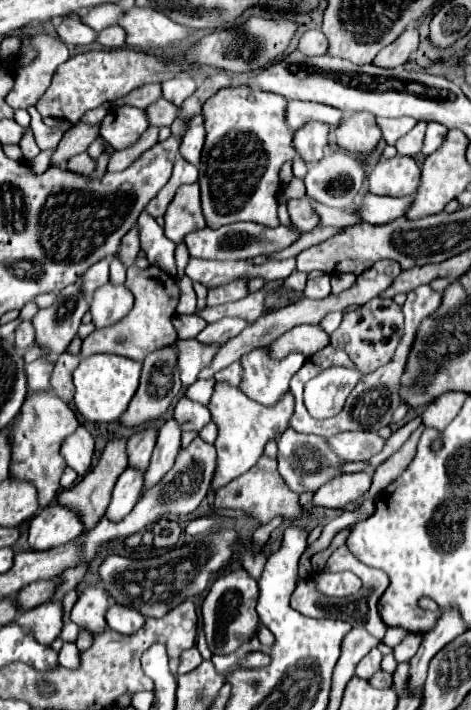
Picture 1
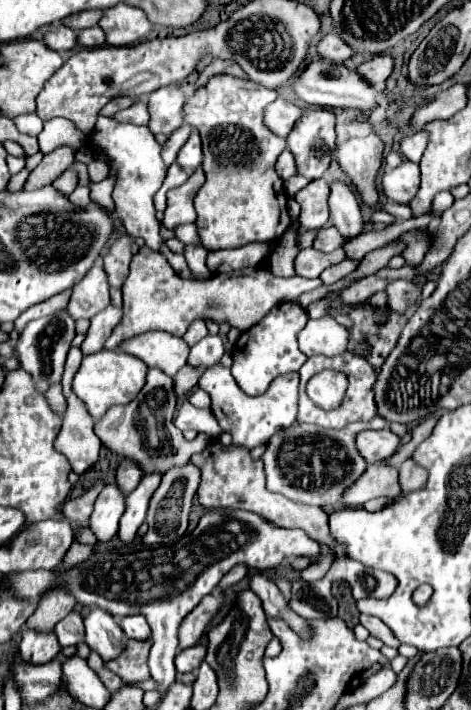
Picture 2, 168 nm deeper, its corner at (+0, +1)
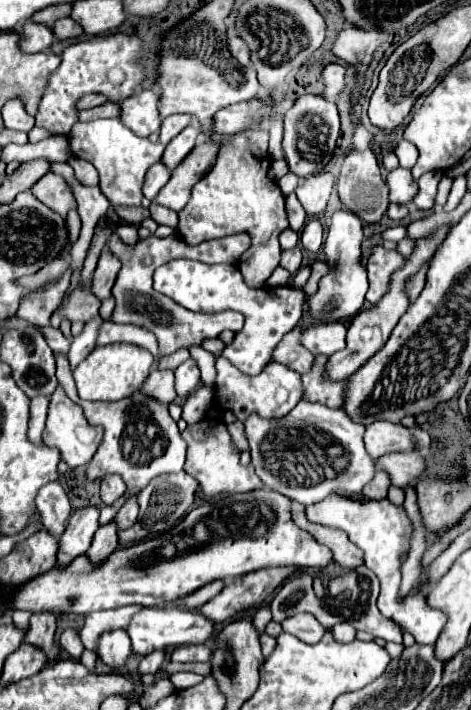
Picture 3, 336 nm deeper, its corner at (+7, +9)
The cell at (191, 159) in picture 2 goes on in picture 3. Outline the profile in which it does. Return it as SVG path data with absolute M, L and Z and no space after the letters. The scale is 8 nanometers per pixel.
M188 125L188 129L184 129L182 133L178 133L178 137L174 137L162 155L162 163L168 165L168 169L174 169L196 145L196 139L200 135L200 127L198 125Z

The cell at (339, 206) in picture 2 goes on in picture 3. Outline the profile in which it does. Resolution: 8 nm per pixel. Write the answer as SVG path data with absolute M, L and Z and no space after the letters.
M338 209L328 227L328 237L324 241L324 257L328 265L328 275L320 279L318 291L306 297L308 317L312 323L320 321L348 321L364 307L364 295L368 291L366 267L362 265L362 221L346 209Z

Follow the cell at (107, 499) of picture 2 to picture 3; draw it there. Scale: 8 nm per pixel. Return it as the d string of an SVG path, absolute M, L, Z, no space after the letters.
M84 507L76 511L76 515L70 517L68 527L64 533L58 537L60 549L56 553L56 563L58 565L68 565L72 557L78 557L80 553L86 553L92 537L98 529L98 515L100 511L96 507Z

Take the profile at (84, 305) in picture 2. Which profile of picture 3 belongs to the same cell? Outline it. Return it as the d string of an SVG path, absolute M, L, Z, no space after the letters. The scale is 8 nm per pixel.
M82 283L78 285L78 289L52 313L50 325L59 328L62 319L70 319L70 321L92 321L92 317L98 317L100 309L100 301L90 293L90 287L84 287Z

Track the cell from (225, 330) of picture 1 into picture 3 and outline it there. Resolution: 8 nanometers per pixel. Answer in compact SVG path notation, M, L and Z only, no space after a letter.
M188 359L182 363L176 371L176 395L186 399L190 393L194 393L200 387L200 369L194 359Z

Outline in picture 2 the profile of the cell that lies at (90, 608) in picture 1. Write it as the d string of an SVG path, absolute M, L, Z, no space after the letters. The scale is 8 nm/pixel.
M91 609L85 617L85 643L97 651L103 661L119 657L123 651L123 631L115 623L113 615L107 615L103 609Z

